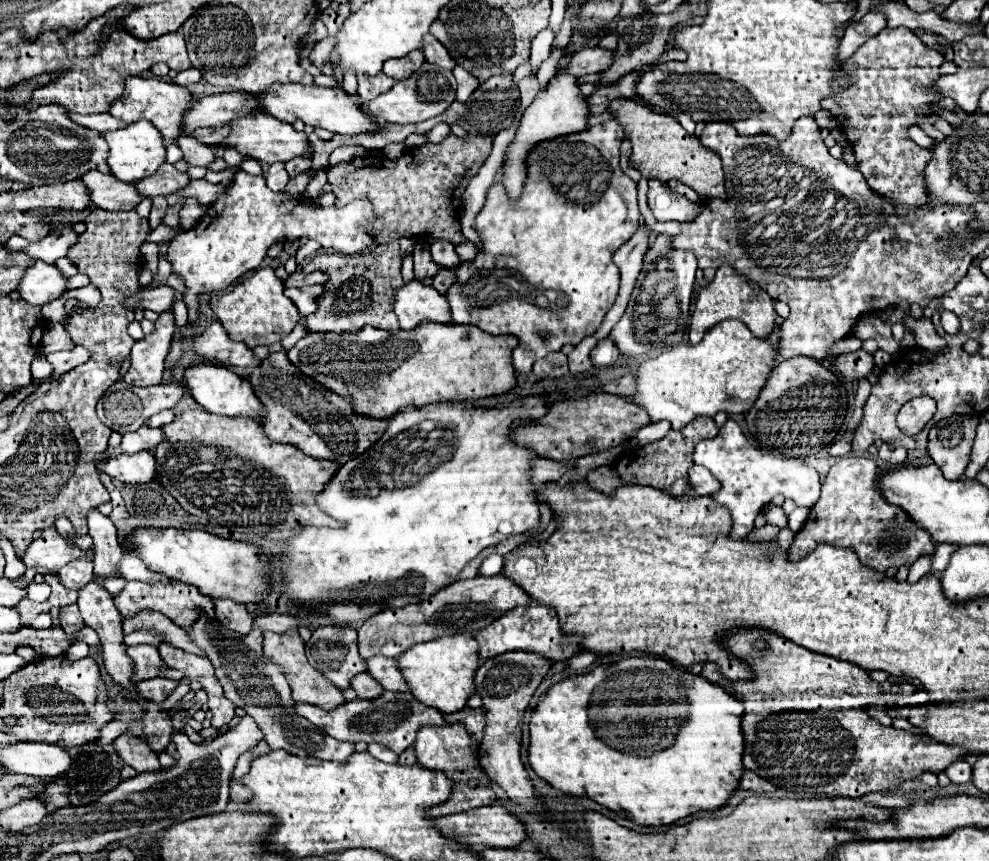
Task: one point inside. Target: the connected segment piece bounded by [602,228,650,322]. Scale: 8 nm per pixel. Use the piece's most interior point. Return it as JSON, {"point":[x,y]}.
{"point":[629,258]}

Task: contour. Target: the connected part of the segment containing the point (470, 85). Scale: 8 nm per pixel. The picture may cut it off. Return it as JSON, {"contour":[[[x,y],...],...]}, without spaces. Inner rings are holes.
{"contour":[[[460,66],[454,68],[454,76],[456,76],[456,82],[458,82],[456,100],[458,102],[466,102],[470,98],[470,94],[480,86],[480,82],[474,80],[474,76],[470,72],[466,72],[464,68],[460,68]]]}

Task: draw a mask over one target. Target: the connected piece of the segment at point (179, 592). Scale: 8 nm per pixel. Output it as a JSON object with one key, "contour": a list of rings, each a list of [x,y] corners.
{"contour":[[[132,580],[132,582],[126,582],[124,590],[114,596],[114,604],[116,608],[120,610],[120,614],[126,618],[126,616],[134,616],[136,612],[140,612],[142,608],[150,608],[150,610],[158,610],[162,614],[166,614],[174,624],[182,626],[182,628],[188,628],[194,620],[197,620],[200,616],[200,610],[204,610],[210,619],[214,619],[214,604],[212,604],[212,598],[206,598],[204,594],[198,592],[198,588],[190,586],[190,584],[184,584],[184,582],[176,582],[176,580],[168,580],[168,582],[156,582],[156,584],[150,584],[150,582],[142,582],[142,580]]]}

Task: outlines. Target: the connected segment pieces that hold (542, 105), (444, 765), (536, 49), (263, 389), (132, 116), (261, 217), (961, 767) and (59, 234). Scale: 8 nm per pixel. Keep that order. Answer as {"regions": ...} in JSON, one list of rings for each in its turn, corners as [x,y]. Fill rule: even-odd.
{"regions":[[[[566,72],[556,74],[546,92],[538,94],[536,100],[528,106],[528,110],[524,112],[522,120],[520,120],[520,128],[518,134],[514,138],[514,142],[508,148],[508,156],[504,160],[504,186],[510,198],[518,198],[524,186],[524,178],[526,178],[526,168],[524,168],[524,158],[526,152],[532,148],[532,144],[538,144],[542,140],[550,140],[556,136],[564,136],[564,134],[572,134],[572,132],[580,132],[586,128],[586,118],[588,118],[588,108],[584,104],[584,96],[578,90],[578,82],[574,76],[568,76]]],[[[444,724],[444,726],[422,726],[416,734],[416,740],[412,744],[416,752],[416,760],[420,766],[426,766],[428,770],[444,772],[454,784],[452,794],[446,802],[426,808],[426,814],[430,816],[448,816],[456,812],[466,812],[470,808],[478,806],[490,806],[496,800],[496,794],[492,792],[490,778],[482,772],[478,764],[478,752],[474,750],[474,742],[470,734],[464,730],[462,724]]],[[[546,28],[544,32],[540,32],[534,42],[532,42],[532,56],[530,56],[530,66],[532,66],[532,74],[530,76],[536,76],[540,64],[544,60],[548,60],[550,56],[550,46],[554,42],[554,32],[550,28]]],[[[272,352],[260,366],[254,368],[248,380],[254,394],[266,408],[266,416],[262,418],[262,430],[266,436],[270,440],[294,444],[308,456],[344,464],[368,450],[388,428],[388,420],[354,414],[348,398],[340,398],[312,378],[304,376],[296,366],[292,366],[286,352]]],[[[128,76],[126,78],[126,86],[124,86],[124,96],[120,96],[118,100],[114,100],[114,104],[110,104],[110,114],[118,120],[124,120],[126,124],[136,122],[136,120],[150,120],[158,132],[162,134],[164,142],[170,144],[174,142],[180,134],[180,124],[182,124],[182,112],[186,110],[186,106],[192,102],[192,94],[182,88],[176,86],[168,80],[158,80],[158,78],[140,78],[140,76]]],[[[238,170],[224,194],[208,206],[206,216],[192,230],[178,234],[168,244],[172,272],[186,284],[184,300],[188,306],[188,323],[195,324],[198,320],[198,299],[194,297],[224,290],[248,270],[258,268],[272,244],[316,240],[324,250],[356,254],[374,244],[374,236],[368,230],[374,220],[376,216],[370,200],[352,200],[344,208],[322,208],[302,196],[294,198],[286,192],[272,192],[264,176],[250,176]]],[[[958,760],[954,764],[950,764],[950,768],[946,768],[946,774],[952,782],[956,784],[962,784],[962,782],[968,782],[970,776],[972,776],[972,766],[968,764],[968,760]]],[[[62,226],[52,230],[48,236],[44,236],[38,242],[26,242],[22,236],[12,236],[6,242],[8,252],[26,252],[36,260],[44,260],[54,264],[58,258],[66,256],[68,248],[76,242],[76,232],[72,226]]]]}

